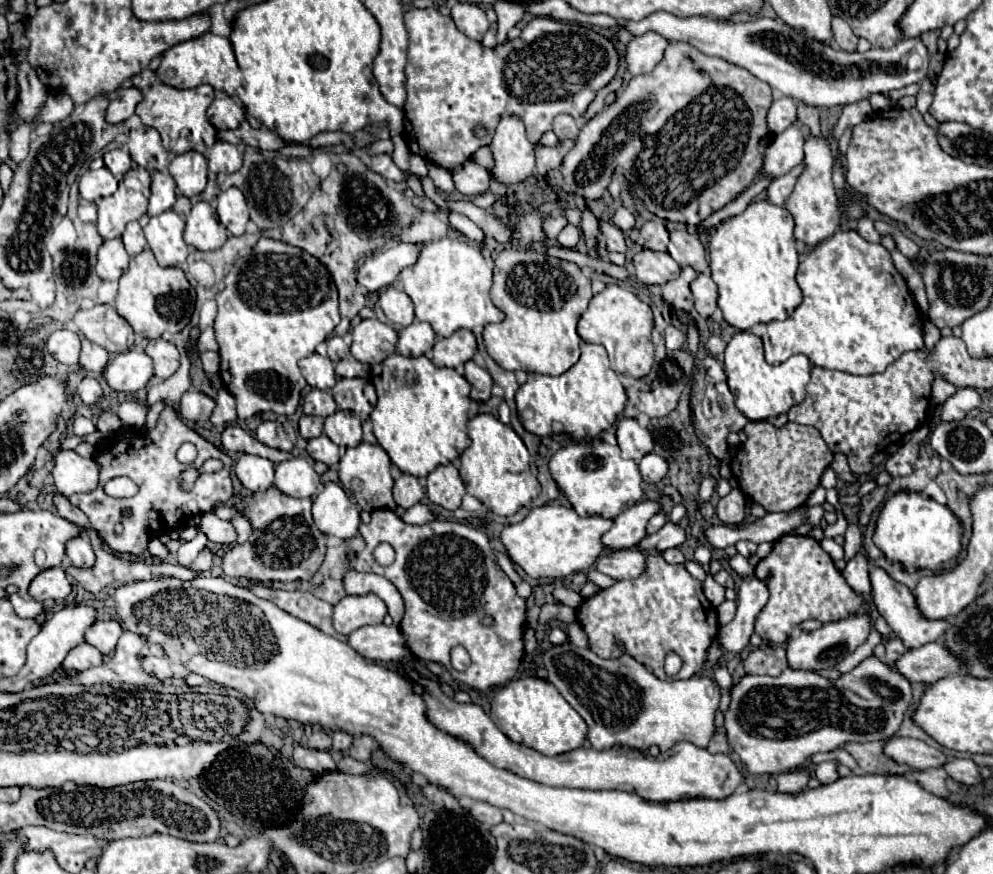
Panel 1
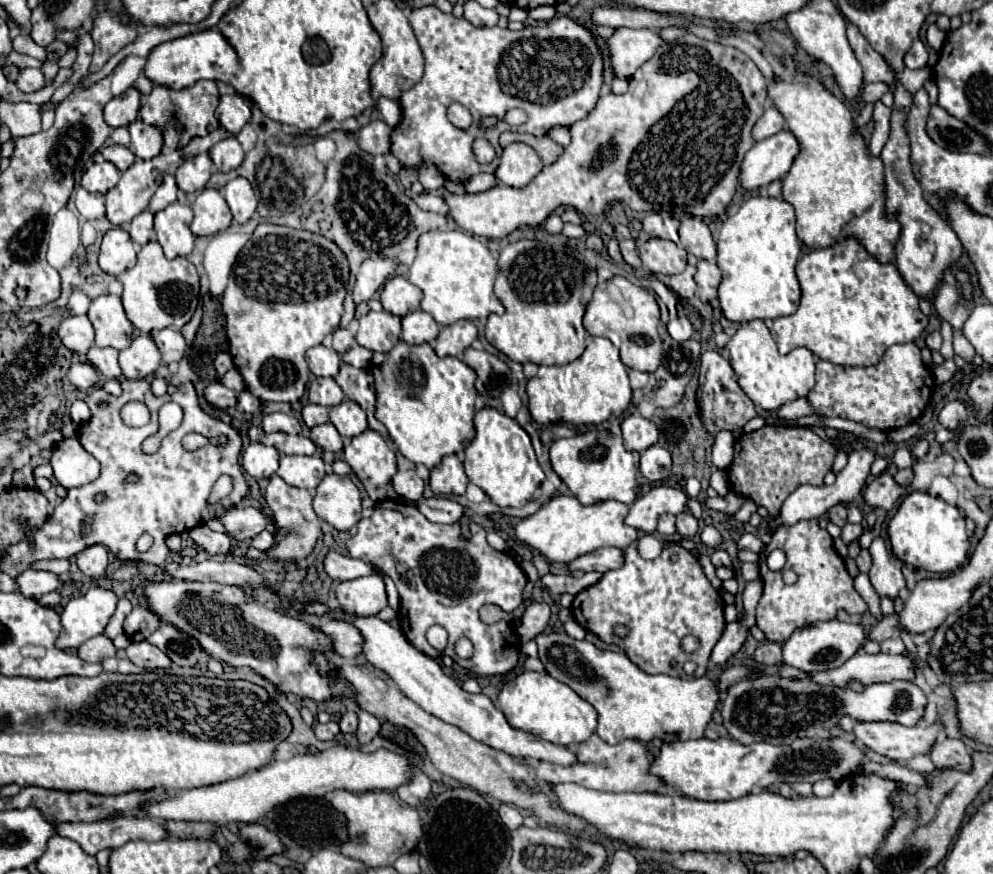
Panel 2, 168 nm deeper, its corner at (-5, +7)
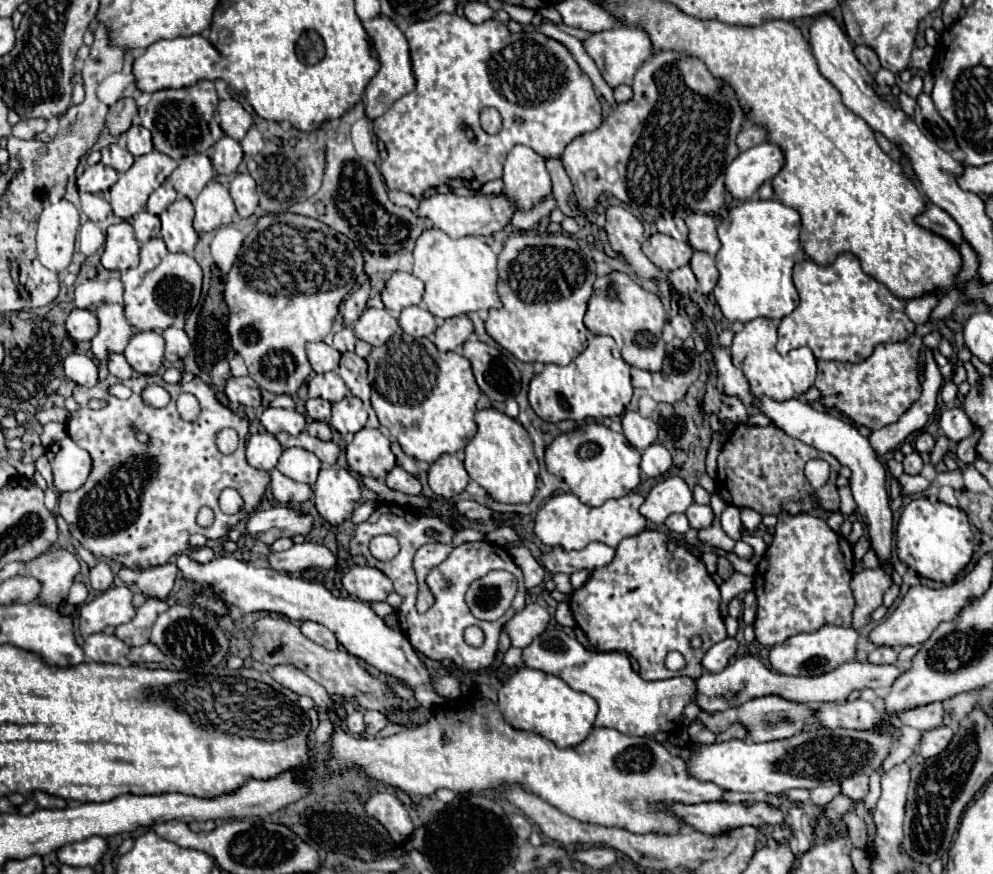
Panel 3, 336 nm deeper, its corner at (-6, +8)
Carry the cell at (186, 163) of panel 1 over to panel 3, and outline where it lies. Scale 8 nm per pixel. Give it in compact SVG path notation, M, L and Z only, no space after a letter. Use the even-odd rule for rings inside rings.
M193 154L193 156L183 158L181 164L173 170L173 174L169 178L179 194L193 200L207 186L207 182L213 180L213 176L215 176L215 172L213 172L213 164L211 164L209 156Z

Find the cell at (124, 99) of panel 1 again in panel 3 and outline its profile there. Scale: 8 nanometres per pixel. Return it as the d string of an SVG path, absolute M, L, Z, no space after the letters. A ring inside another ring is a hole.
M121 98L109 106L109 114L107 114L105 124L113 136L119 136L119 134L127 132L127 128L133 124L135 116L137 116L135 100L133 98Z

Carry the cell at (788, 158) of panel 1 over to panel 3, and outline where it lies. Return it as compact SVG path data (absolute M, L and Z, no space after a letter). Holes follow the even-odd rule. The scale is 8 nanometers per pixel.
M763 142L741 152L725 172L725 186L733 198L747 200L759 186L767 180L773 180L785 164L785 154L777 144Z

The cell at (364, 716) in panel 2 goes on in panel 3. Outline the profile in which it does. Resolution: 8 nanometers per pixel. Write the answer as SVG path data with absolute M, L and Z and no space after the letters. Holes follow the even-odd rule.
M375 710L365 712L365 734L367 736L375 736L381 728L385 728L385 724L387 724L385 714L375 712Z

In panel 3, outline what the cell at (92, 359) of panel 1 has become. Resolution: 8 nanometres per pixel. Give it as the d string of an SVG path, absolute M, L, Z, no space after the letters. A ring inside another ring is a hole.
M113 352L113 356L109 356L109 360L105 360L105 364L109 368L109 374L113 374L113 376L117 376L121 380L127 380L127 378L133 376L133 368L127 364L123 354Z

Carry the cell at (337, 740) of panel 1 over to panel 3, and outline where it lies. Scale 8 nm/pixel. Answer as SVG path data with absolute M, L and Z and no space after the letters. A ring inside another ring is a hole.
M359 710L351 712L351 714L345 718L345 724L347 724L349 732L353 732L353 734L361 734L361 732L365 730L365 724L363 724L363 712L359 712Z

